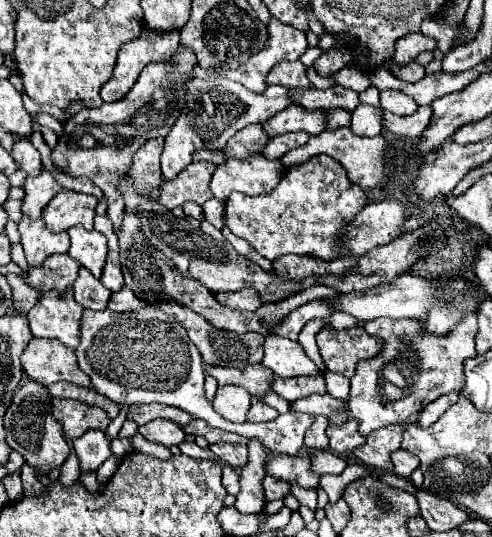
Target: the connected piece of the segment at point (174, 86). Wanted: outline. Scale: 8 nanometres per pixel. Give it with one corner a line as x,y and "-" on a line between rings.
188,48
178,50
178,64
160,62
150,64
142,70
134,88
120,102
104,102
100,108
80,110
66,124
64,134
60,136
56,148
52,150
52,162
60,166
70,176
88,176
108,200
108,218
114,222
114,228
122,224
122,192
118,190
118,178
130,168
132,154
148,138
168,136
172,124
184,108
184,78
196,64
196,56

